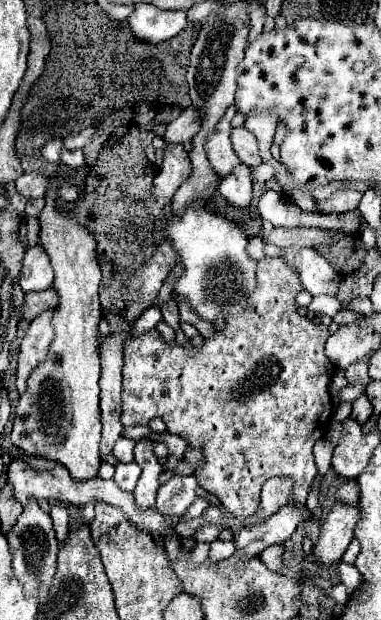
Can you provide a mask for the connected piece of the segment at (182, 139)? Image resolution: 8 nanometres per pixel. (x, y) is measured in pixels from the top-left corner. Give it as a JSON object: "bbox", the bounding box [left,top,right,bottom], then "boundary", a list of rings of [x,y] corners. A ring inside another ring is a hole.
{"bbox":[164,107,200,143],"boundary":[[[188,107],[182,111],[178,119],[168,123],[164,139],[168,143],[186,143],[196,135],[198,129],[200,129],[200,111],[196,111],[196,107]]]}

